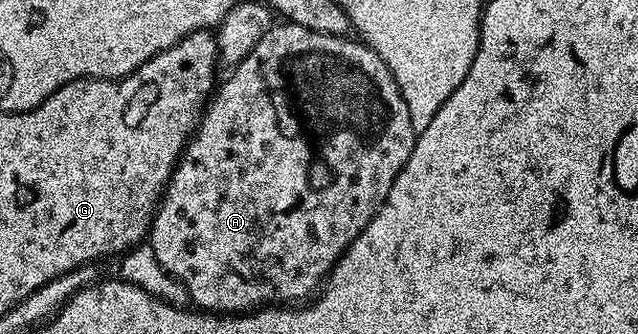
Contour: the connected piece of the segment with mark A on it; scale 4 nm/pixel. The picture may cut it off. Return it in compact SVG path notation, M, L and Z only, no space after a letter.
M282 21L280 25L270 25L269 31L255 44L255 48L251 48L248 56L232 67L230 74L233 75L222 86L220 83L216 87L203 112L200 126L190 138L169 179L161 205L153 215L153 225L149 228L147 242L155 250L159 264L186 286L192 305L205 312L238 315L266 306L301 304L312 299L342 252L353 243L355 236L363 232L363 228L367 228L375 212L379 212L387 200L387 192L391 192L391 184L395 184L395 176L399 176L413 151L415 135L407 104L403 104L403 96L387 64L383 64L372 48L352 37L336 38L333 32L303 28L294 22Z

